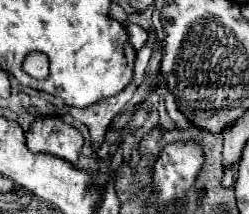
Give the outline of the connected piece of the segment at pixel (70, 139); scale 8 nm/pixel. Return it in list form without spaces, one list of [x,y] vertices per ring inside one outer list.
[[[39,117],[31,123],[29,131],[25,133],[29,151],[35,153],[51,153],[61,159],[67,159],[69,163],[77,163],[79,151],[83,147],[81,133],[61,121],[59,117]]]

